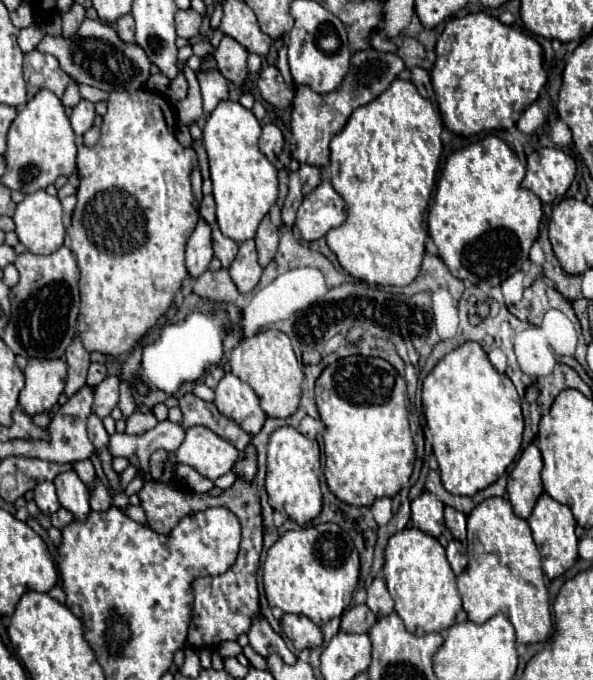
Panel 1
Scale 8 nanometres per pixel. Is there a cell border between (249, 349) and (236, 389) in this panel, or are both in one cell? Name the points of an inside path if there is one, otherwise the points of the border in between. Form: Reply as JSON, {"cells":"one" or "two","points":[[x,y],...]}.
{"cells":"two","points":[[231,372],[253,388],[255,394],[259,397],[263,412],[268,417]]}

